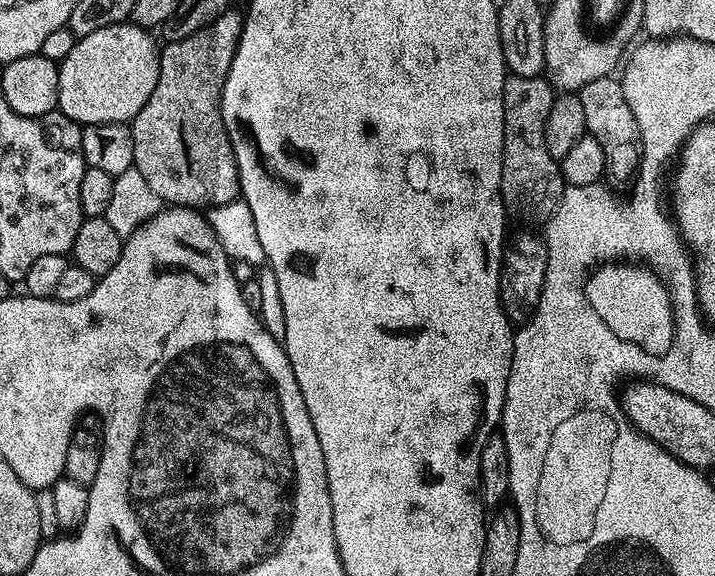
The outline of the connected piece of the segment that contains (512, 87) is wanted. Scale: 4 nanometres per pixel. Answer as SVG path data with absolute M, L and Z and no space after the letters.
M509 75L504 82L504 157L500 193L509 217L525 220L525 225L543 225L549 220L566 187L560 166L546 150L546 117L554 99L554 89L547 79Z

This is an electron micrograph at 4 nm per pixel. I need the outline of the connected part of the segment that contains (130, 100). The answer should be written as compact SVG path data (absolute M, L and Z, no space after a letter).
M125 22L79 37L74 50L58 64L60 115L81 126L131 122L154 94L154 86L158 86L160 54L152 36L149 29Z

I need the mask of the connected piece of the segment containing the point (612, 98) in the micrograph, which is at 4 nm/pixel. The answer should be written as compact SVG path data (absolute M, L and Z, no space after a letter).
M615 75L594 78L594 82L586 82L580 88L578 95L586 113L587 135L596 139L602 154L606 154L605 177L612 179L613 185L631 181L639 173L644 144L640 140L640 121L634 118L630 102L626 102L623 83Z

